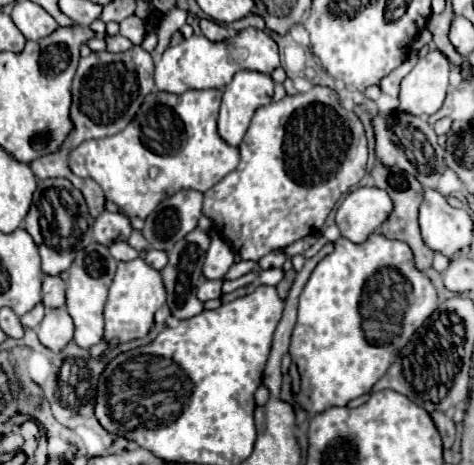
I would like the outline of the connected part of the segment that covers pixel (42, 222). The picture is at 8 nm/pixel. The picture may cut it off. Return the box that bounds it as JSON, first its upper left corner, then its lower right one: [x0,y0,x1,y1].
[23,179,93,275]

